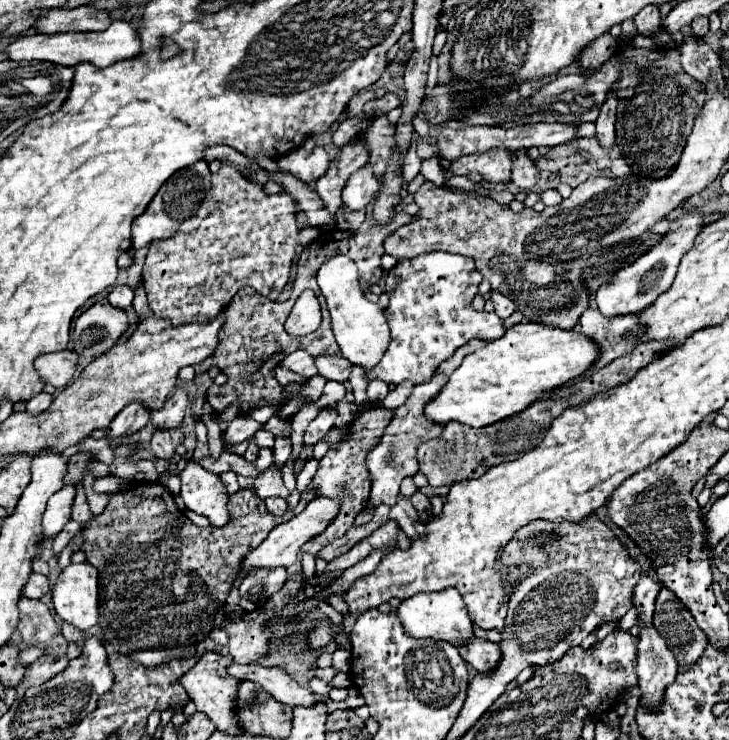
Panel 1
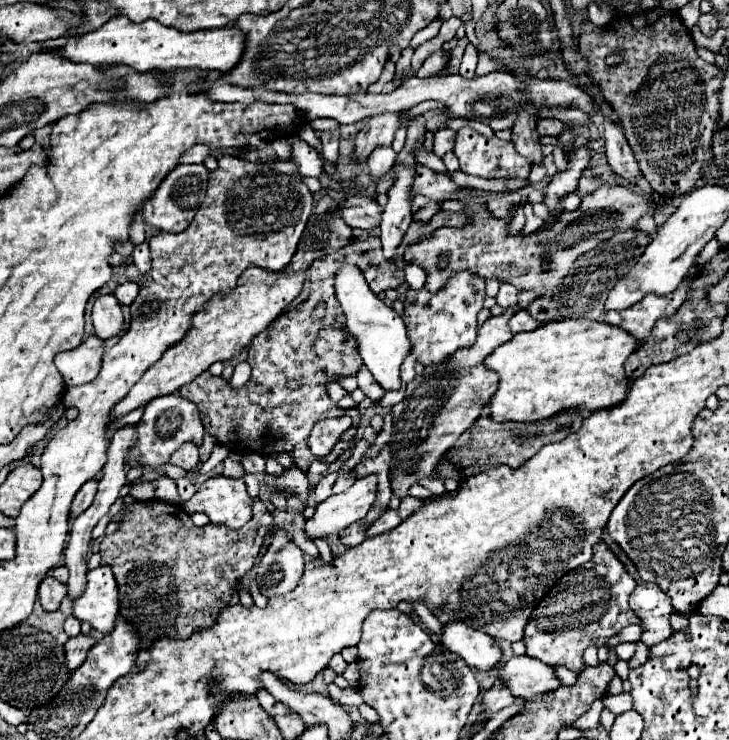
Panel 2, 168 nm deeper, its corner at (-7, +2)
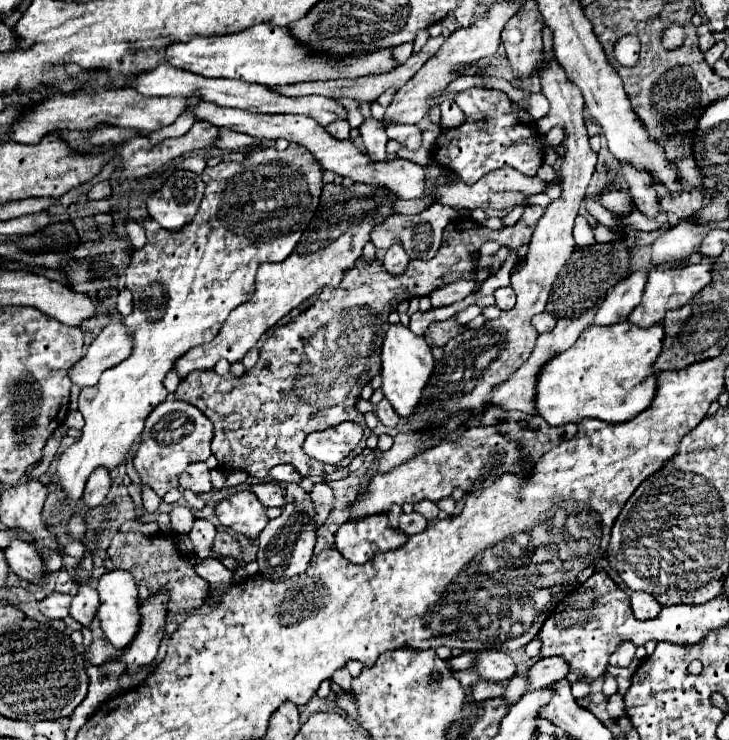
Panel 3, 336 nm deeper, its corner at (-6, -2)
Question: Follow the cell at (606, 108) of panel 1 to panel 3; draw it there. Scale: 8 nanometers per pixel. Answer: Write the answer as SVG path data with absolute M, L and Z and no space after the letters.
M622 165L622 173L626 177L630 195L634 197L636 209L642 211L646 217L654 219L658 215L658 195L654 191L654 179L646 171L636 171L634 167Z

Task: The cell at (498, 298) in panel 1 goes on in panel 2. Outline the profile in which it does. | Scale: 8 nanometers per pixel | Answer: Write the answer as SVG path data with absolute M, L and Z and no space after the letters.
M501 283L495 299L503 309L513 309L513 307L517 307L517 295L519 295L519 291L515 287L509 287L509 283Z

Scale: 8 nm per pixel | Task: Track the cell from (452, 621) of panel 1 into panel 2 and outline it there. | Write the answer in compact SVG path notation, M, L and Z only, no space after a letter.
M451 619L441 625L439 639L449 651L461 655L469 667L485 671L497 667L503 661L501 649L497 647L495 639L479 629L469 627L461 619Z

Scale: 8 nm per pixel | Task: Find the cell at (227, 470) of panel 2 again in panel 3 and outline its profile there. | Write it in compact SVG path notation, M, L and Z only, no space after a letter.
M258 483L258 485L250 485L248 489L252 489L256 493L256 497L260 499L260 503L264 507L282 507L284 505L284 489L278 483Z

